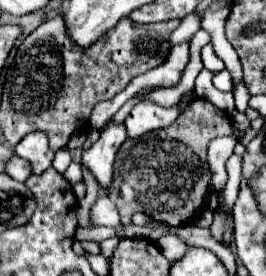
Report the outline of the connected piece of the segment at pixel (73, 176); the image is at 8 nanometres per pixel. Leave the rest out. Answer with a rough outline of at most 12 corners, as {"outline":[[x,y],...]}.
{"outline":[[71,163],[63,177],[75,185],[83,179],[79,163]]}

